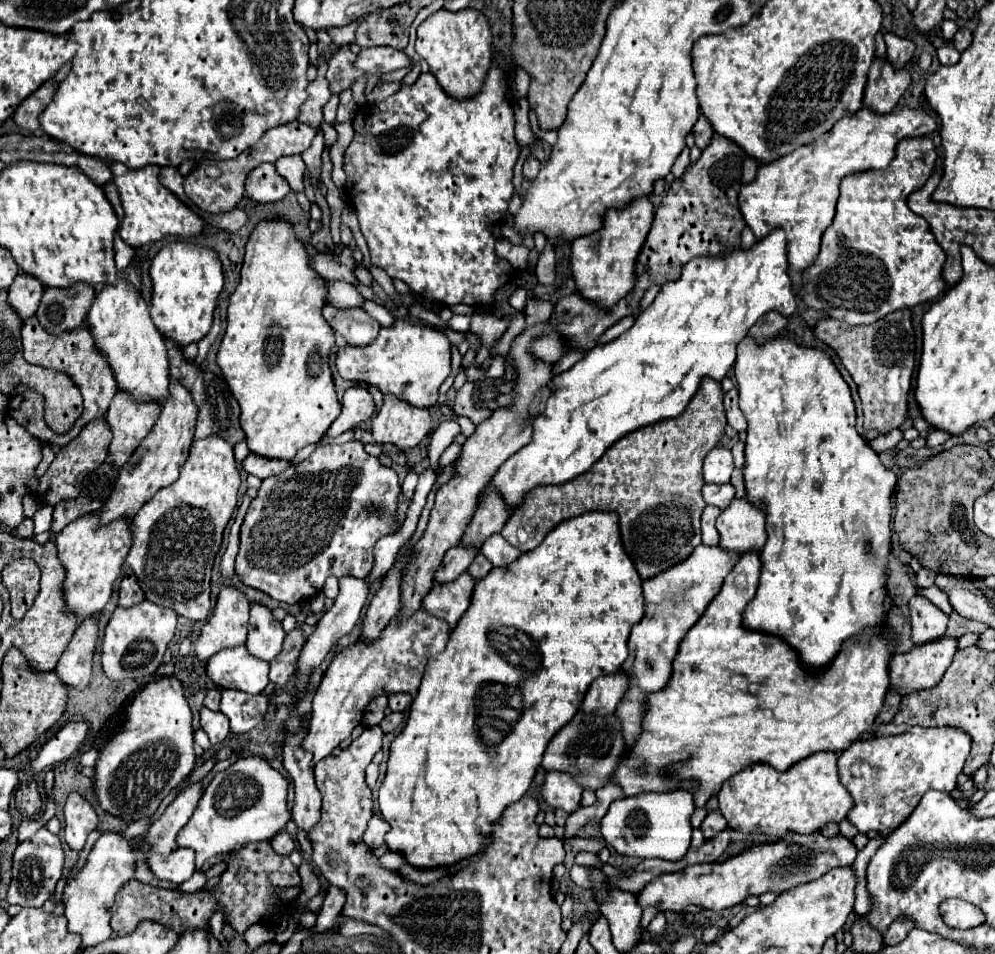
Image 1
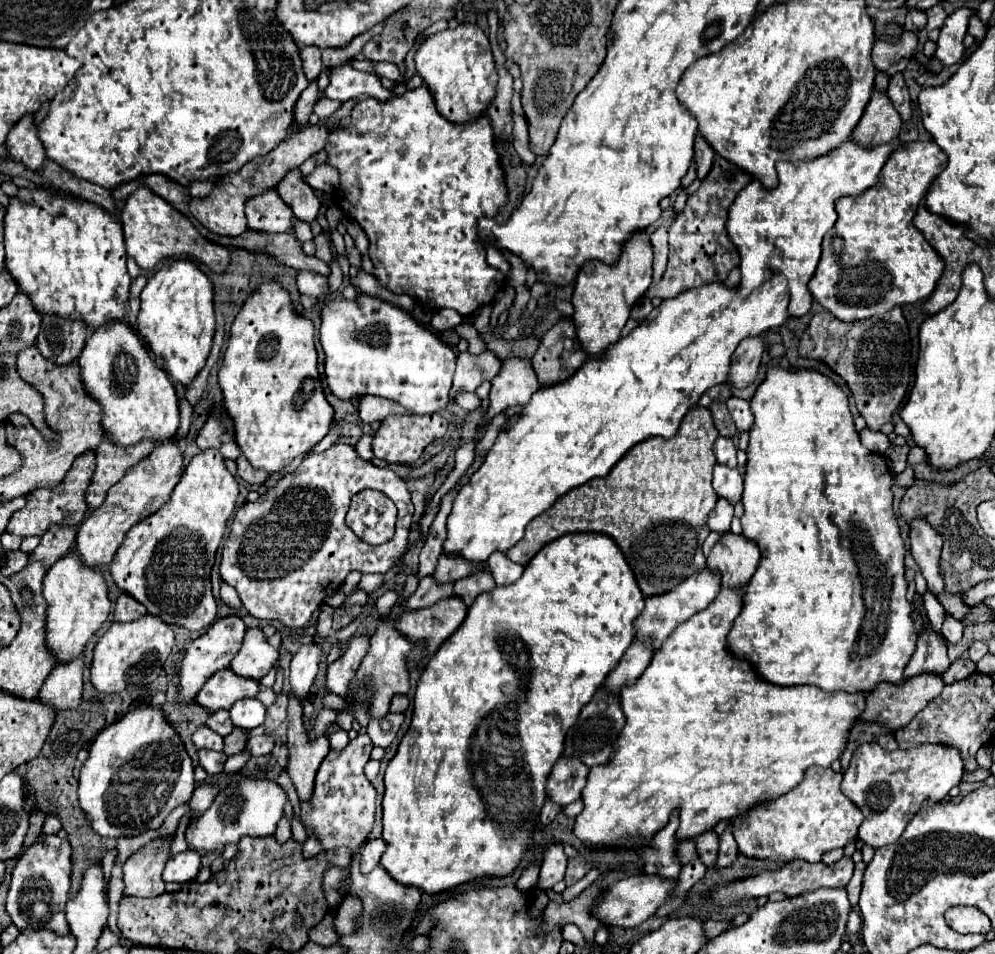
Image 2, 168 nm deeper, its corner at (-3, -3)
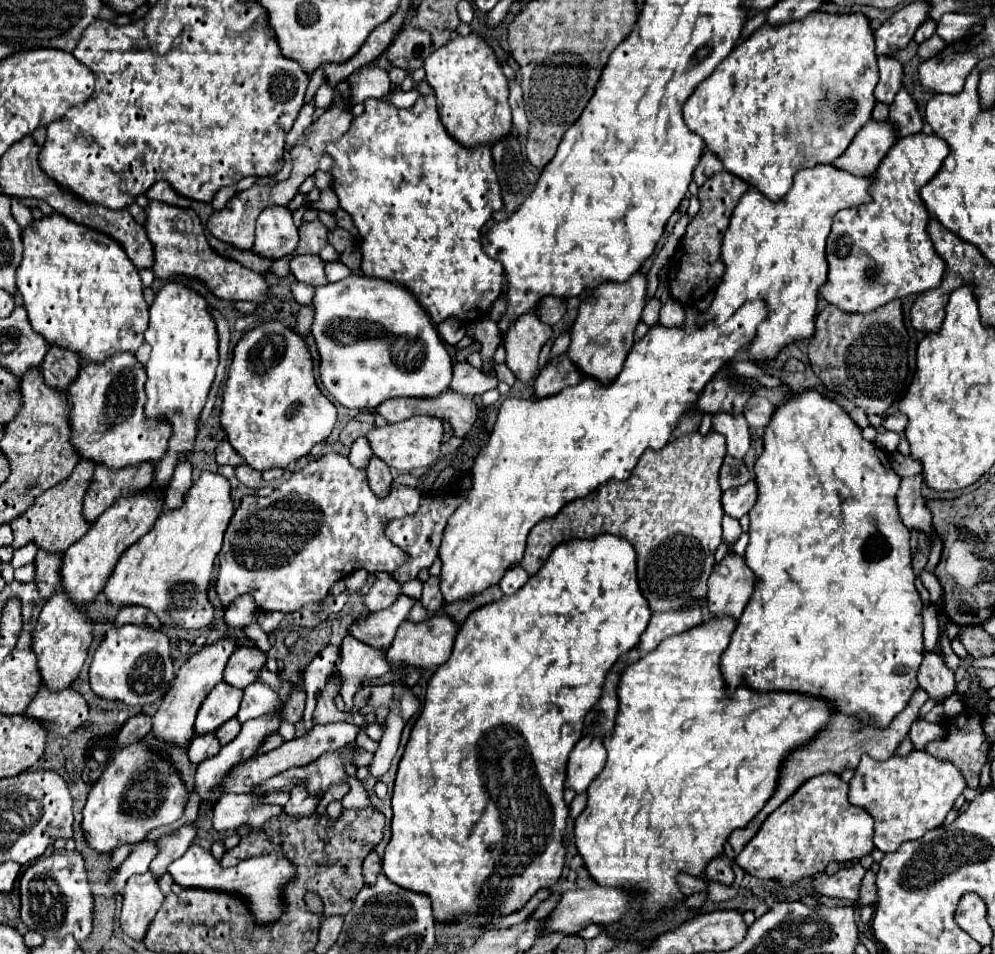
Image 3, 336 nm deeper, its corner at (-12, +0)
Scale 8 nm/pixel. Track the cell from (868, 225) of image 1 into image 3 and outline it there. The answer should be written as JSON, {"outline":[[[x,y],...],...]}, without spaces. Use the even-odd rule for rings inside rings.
{"outline":[[[918,133],[900,137],[896,145],[890,147],[890,151],[880,161],[880,167],[874,173],[876,181],[872,181],[868,189],[872,201],[856,209],[838,211],[834,215],[832,231],[826,243],[826,261],[830,267],[828,281],[820,287],[820,295],[830,305],[836,305],[846,313],[868,313],[892,299],[902,299],[912,293],[924,293],[926,289],[934,289],[936,285],[940,285],[944,261],[934,251],[934,245],[926,233],[930,217],[928,211],[924,209],[924,203],[920,201],[920,189],[938,173],[948,151],[950,151],[948,145],[940,141],[940,137],[936,135]]]}

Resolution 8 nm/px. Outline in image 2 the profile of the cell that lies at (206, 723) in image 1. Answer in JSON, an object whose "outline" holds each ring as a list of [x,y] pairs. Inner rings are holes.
{"outline":[[[201,724],[197,732],[193,734],[193,744],[197,748],[211,748],[211,750],[223,750],[223,736],[213,732],[207,724]]]}

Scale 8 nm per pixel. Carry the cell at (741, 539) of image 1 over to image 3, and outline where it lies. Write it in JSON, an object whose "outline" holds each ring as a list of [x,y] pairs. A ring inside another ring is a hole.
{"outline":[[[728,553],[708,579],[706,607],[712,617],[738,619],[754,591],[754,575],[744,565],[744,559]]]}

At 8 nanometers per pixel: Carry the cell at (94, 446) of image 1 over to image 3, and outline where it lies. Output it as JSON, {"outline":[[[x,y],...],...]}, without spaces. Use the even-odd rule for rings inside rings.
{"outline":[[[80,461],[66,481],[58,483],[56,487],[40,495],[36,499],[36,505],[28,513],[24,513],[24,517],[12,521],[12,531],[14,531],[12,547],[20,549],[28,543],[34,543],[38,549],[50,553],[66,553],[70,545],[74,545],[80,537],[84,537],[90,525],[82,517],[82,501],[92,481],[92,473],[94,473],[94,465],[88,465],[88,461]]]}

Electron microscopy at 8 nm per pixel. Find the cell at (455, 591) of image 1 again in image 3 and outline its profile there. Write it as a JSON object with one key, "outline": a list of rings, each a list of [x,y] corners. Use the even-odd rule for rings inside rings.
{"outline":[[[444,615],[432,617],[432,619],[422,621],[422,623],[404,621],[398,627],[398,631],[396,631],[396,637],[394,637],[390,649],[386,651],[386,659],[388,659],[388,663],[392,667],[396,667],[396,665],[402,665],[402,667],[422,667],[422,669],[438,667],[438,665],[442,665],[450,657],[456,631],[458,631],[456,625],[452,625],[452,621],[448,621],[448,617],[444,617]]]}

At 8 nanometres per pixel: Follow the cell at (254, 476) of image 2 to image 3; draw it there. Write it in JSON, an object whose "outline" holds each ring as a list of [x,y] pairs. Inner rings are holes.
{"outline":[[[248,465],[236,467],[236,479],[238,479],[242,485],[250,487],[250,489],[260,489],[260,487],[264,485],[262,473],[256,471],[256,469],[252,469],[252,467],[248,467]]]}

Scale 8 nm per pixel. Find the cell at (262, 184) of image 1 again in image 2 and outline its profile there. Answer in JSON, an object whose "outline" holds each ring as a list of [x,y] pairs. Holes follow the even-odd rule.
{"outline":[[[267,188],[265,192],[251,196],[245,204],[245,214],[249,228],[263,232],[287,232],[293,216],[289,204],[275,188]]]}

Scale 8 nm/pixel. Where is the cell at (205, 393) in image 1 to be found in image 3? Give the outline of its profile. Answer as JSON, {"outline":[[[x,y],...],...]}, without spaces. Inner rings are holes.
{"outline":[[[222,441],[222,443],[218,445],[218,449],[216,449],[216,463],[218,463],[218,465],[232,465],[232,467],[238,467],[238,465],[244,463],[244,459],[232,449],[230,443]]]}

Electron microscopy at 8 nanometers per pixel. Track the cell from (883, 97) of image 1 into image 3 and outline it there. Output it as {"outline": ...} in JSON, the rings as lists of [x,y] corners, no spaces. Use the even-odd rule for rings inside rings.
{"outline":[[[870,119],[868,125],[864,125],[864,129],[856,135],[856,141],[852,141],[846,153],[832,161],[832,165],[846,173],[868,177],[870,173],[876,171],[880,159],[884,159],[884,155],[896,143],[896,139],[898,135],[890,121],[876,123]]]}

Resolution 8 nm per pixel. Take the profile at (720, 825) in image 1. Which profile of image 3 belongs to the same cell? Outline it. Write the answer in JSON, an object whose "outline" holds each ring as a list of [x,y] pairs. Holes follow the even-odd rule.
{"outline":[[[718,857],[718,859],[710,861],[706,867],[706,877],[708,877],[708,881],[716,881],[716,883],[730,887],[734,883],[732,861],[728,857]]]}

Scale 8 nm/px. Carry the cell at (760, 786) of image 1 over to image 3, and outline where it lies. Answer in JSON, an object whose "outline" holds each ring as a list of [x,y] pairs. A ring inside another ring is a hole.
{"outline":[[[824,773],[818,777],[808,779],[784,805],[780,805],[760,827],[756,837],[740,851],[736,857],[736,863],[740,869],[748,871],[752,877],[758,879],[778,879],[782,887],[792,887],[800,883],[800,879],[814,879],[814,875],[824,873],[826,865],[830,861],[836,863],[846,863],[852,859],[860,859],[864,855],[870,855],[874,851],[874,821],[872,817],[860,809],[850,805],[848,801],[848,785],[832,773]]]}

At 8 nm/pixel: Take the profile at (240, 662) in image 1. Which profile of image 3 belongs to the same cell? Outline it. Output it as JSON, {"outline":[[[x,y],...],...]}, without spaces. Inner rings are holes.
{"outline":[[[218,683],[202,701],[198,709],[198,717],[194,723],[194,733],[196,735],[206,735],[214,733],[220,725],[236,717],[240,701],[242,701],[244,691],[242,689],[232,689],[228,683]]]}

